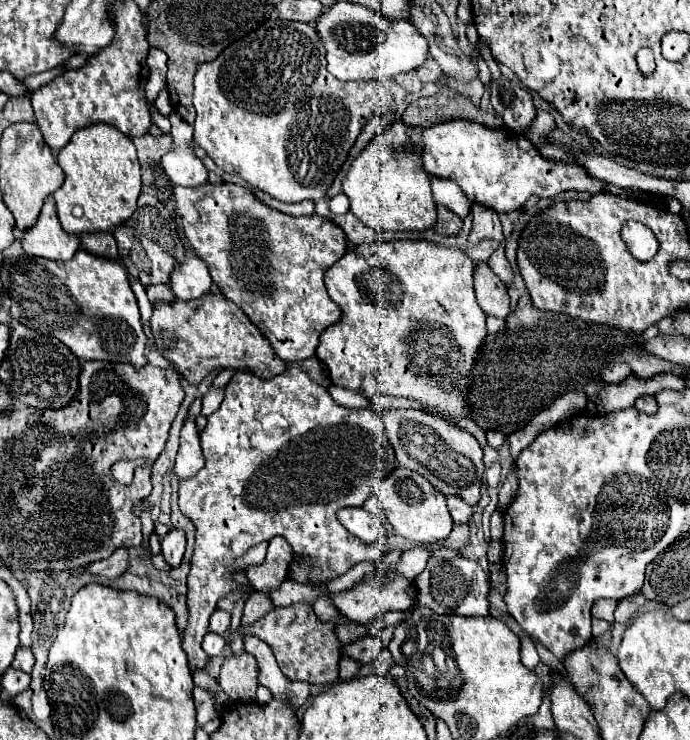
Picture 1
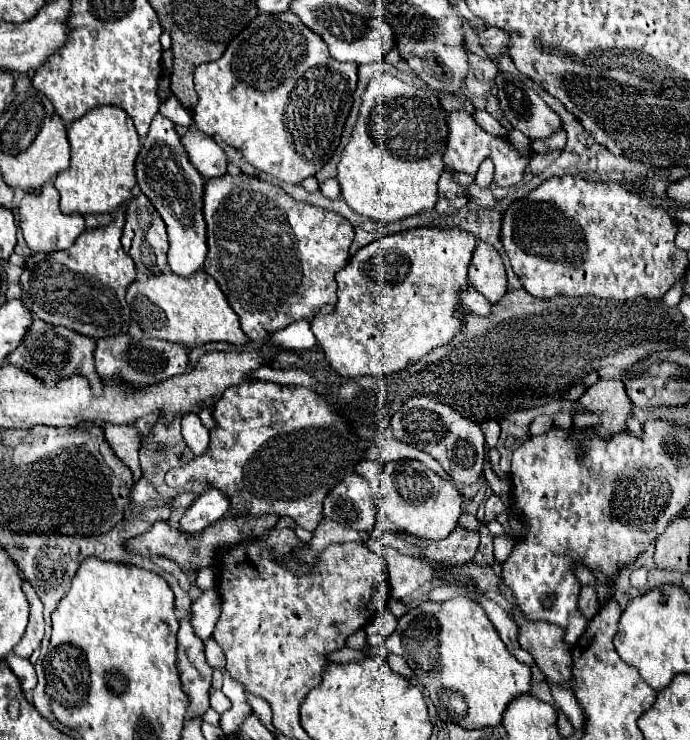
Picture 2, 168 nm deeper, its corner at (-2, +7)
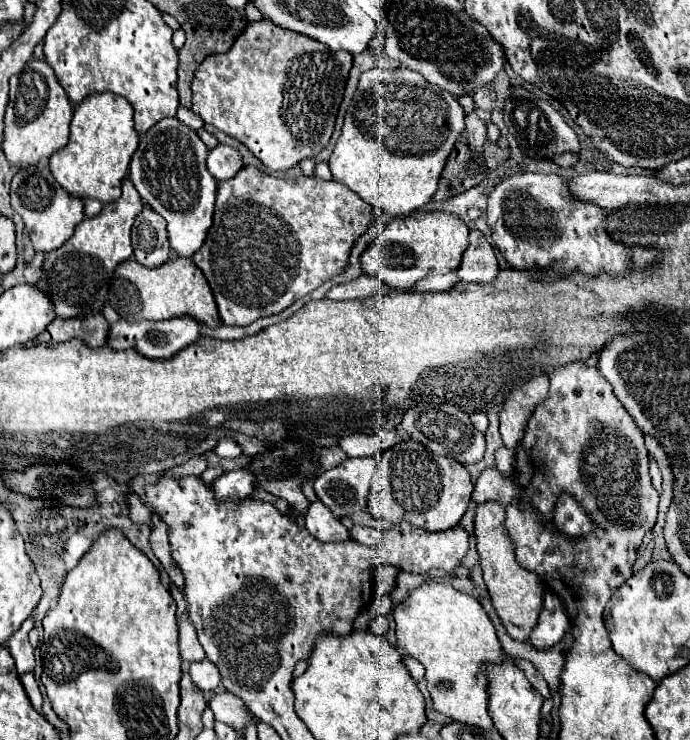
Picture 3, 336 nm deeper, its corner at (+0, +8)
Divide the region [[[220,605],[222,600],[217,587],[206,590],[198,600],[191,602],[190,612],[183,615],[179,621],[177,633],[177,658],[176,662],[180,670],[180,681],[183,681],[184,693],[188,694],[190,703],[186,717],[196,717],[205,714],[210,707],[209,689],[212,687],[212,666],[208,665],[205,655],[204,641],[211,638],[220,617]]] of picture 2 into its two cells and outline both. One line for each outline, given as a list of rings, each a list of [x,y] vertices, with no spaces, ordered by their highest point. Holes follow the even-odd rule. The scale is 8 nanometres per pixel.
[[[217,587],[206,590],[198,600],[191,602],[191,624],[201,640],[212,637],[220,617],[220,605],[222,600]]]
[[[191,611],[180,618],[176,636],[180,681],[183,681],[184,693],[190,699],[186,717],[205,714],[210,707],[209,689],[212,687],[212,666],[208,665],[206,659],[204,640],[195,634],[191,619]]]

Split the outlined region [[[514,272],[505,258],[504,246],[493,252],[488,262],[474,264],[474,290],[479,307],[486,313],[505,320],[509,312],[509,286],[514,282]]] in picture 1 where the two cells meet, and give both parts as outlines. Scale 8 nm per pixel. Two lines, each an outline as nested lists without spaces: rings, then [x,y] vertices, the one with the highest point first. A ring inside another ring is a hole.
[[[499,246],[493,252],[493,256],[488,260],[488,265],[508,287],[514,282],[514,272],[509,261],[505,258],[504,246]]]
[[[479,261],[474,264],[474,290],[479,307],[486,313],[505,320],[509,312],[509,287],[500,277],[497,277],[489,267],[488,262]]]

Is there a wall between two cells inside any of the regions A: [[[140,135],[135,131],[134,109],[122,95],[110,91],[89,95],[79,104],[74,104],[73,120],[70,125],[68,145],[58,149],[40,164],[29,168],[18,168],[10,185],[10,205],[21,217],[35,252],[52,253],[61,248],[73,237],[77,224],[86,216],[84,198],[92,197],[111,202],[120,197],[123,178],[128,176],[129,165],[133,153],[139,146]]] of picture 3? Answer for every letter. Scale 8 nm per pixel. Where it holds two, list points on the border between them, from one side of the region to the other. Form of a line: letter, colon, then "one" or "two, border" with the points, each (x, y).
A: two, border (47, 159), (47, 164), (57, 182), (68, 193), (82, 199)

